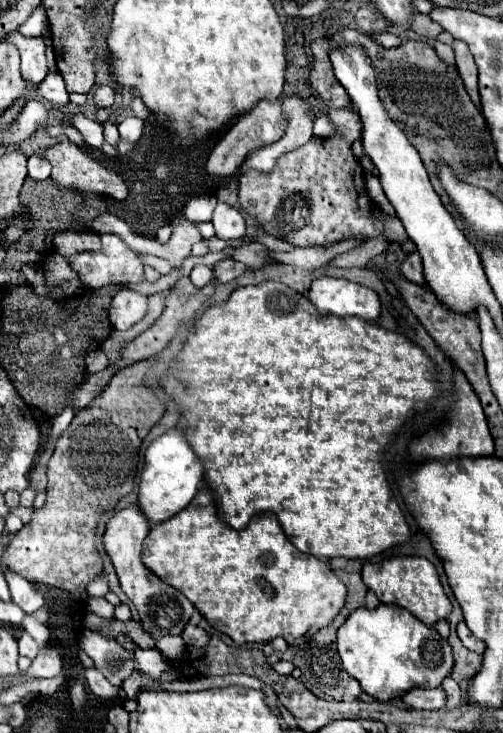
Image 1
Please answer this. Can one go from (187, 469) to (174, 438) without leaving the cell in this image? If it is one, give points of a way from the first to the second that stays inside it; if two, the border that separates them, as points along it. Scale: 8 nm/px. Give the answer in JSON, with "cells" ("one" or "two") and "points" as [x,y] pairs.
{"cells":"one","points":[[189,472],[183,476]]}

